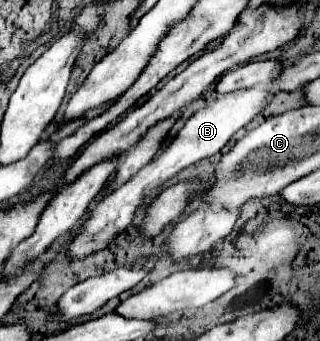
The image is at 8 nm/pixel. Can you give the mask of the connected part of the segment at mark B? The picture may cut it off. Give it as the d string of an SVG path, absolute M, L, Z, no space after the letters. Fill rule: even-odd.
M250 87L250 89L240 89L240 91L218 95L214 101L198 109L186 121L186 125L176 133L176 137L164 147L164 151L158 153L158 157L152 163L142 167L128 183L120 185L116 191L112 191L108 197L100 201L100 205L92 211L90 219L74 233L72 241L68 243L66 249L70 251L70 255L82 259L90 253L104 249L120 231L124 231L132 223L132 215L142 205L144 195L150 189L172 179L184 167L218 153L240 129L244 129L256 115L260 115L268 107L268 103L270 103L270 91L266 87Z

